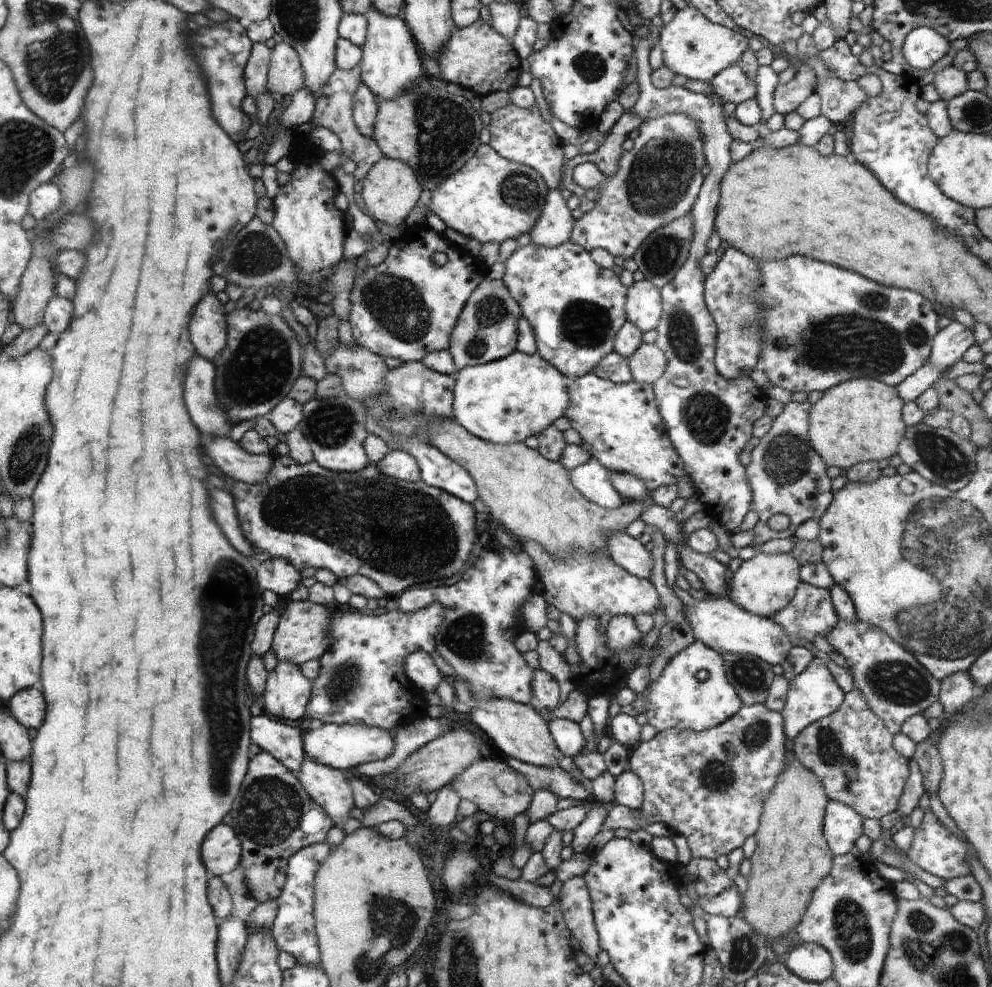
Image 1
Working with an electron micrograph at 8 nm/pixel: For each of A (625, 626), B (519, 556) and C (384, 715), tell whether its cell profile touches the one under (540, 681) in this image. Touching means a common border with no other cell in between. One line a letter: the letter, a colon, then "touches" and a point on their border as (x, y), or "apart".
A: apart
B: touches (530, 686)
C: apart

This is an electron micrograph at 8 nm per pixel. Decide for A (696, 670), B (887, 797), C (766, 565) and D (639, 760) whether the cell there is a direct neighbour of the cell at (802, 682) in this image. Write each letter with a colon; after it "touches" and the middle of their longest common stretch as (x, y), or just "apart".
A: apart
B: touches (820, 718)
C: apart
D: touches (782, 724)

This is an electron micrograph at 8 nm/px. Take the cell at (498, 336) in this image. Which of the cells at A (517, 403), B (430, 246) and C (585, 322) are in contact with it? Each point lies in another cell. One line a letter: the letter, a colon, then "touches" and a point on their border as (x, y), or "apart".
A: touches (487, 361)
B: touches (461, 311)
C: touches (511, 296)

